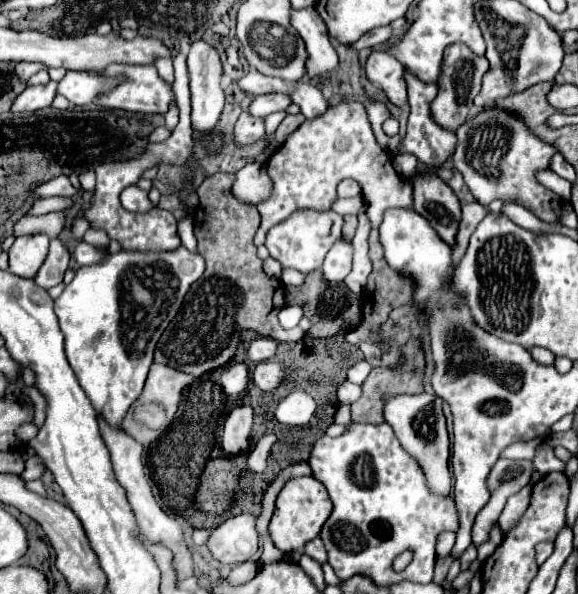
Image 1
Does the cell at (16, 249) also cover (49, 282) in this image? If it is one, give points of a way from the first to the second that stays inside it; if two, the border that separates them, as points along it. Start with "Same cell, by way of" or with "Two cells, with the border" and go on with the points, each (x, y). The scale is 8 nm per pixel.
Two cells, with the border (35, 279), (37, 272), (41, 269), (41, 266), (45, 263), (45, 260), (47, 259), (48, 251), (50, 248), (50, 239)

